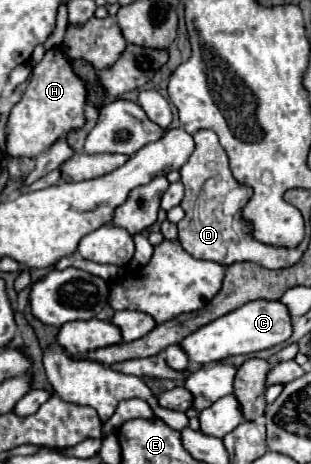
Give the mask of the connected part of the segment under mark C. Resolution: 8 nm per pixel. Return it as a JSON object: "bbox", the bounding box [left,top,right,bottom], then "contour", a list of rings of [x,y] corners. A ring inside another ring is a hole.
{"bbox":[180,299,292,365],"contour":[[[258,299],[200,327],[198,331],[190,333],[180,345],[188,353],[190,363],[204,365],[204,363],[226,359],[230,355],[248,355],[254,351],[270,349],[274,345],[284,343],[290,335],[292,335],[292,317],[288,307],[282,301]]]}

